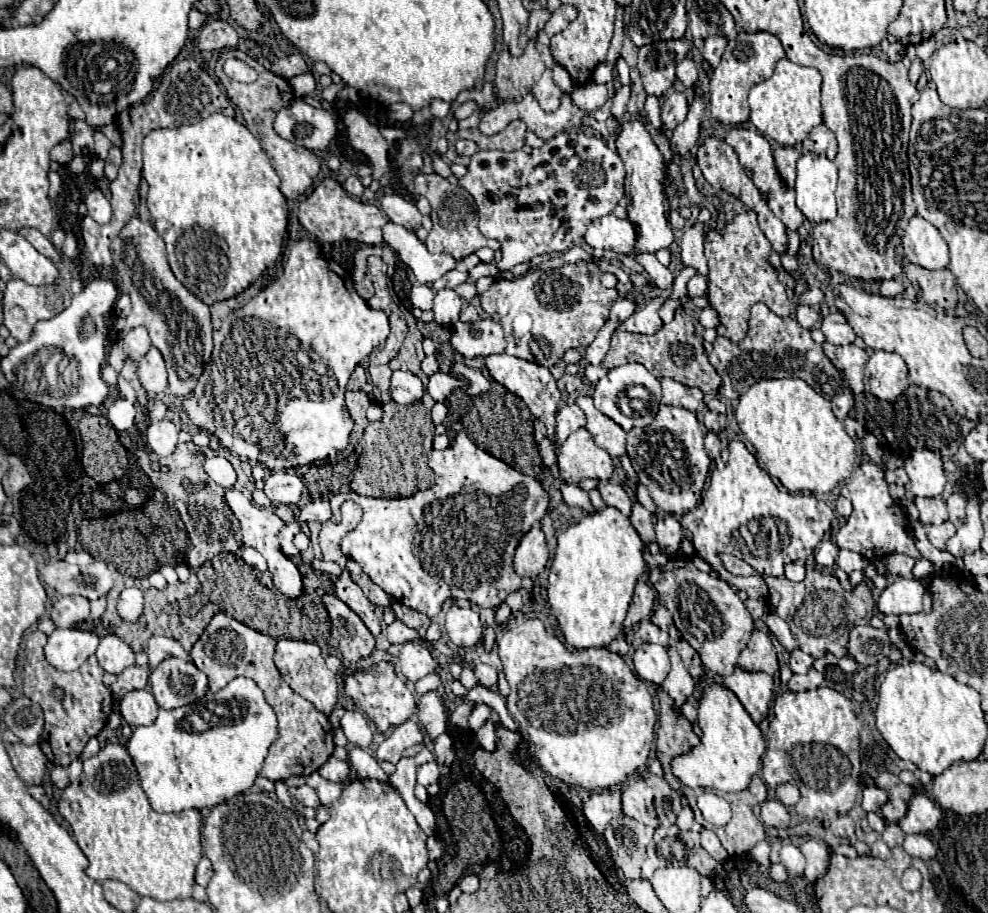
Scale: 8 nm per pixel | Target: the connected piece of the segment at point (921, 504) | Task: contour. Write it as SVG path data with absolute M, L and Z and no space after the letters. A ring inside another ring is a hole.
M935 496L935 498L917 498L915 504L919 508L921 524L941 524L941 522L947 520L945 500L941 496Z

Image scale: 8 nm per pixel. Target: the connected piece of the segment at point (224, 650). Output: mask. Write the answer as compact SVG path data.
M217 612L201 638L193 644L191 658L199 670L203 670L209 678L209 690L217 692L227 686L233 678L245 676L255 680L255 684L263 690L265 700L275 710L279 720L279 738L269 746L269 754L261 768L261 776L269 778L271 782L287 780L289 776L309 776L317 772L333 754L333 726L329 718L319 712L311 702L301 698L297 692L289 688L289 684L281 678L279 670L273 664L275 654L275 640L265 636L235 618Z

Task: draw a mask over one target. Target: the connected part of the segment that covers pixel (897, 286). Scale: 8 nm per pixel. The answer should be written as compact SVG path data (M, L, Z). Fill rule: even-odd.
M893 278L893 280L883 280L881 282L881 288L879 288L879 294L881 296L897 296L905 290L901 278Z

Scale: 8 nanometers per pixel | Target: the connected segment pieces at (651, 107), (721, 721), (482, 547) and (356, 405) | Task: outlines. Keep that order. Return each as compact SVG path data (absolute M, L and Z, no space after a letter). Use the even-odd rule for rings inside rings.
M647 96L645 100L645 114L647 120L655 130L661 130L661 118L659 118L659 98L657 96Z
M721 684L705 686L705 696L699 702L699 726L703 736L689 752L671 760L673 776L689 788L713 788L721 792L743 792L749 788L753 776L761 768L766 742L759 726L751 720L737 696Z
M459 422L455 424L455 430L457 430L457 436L455 436L455 440L451 442L451 446L449 446L447 450L432 450L428 456L428 464L433 468L433 472L435 472L435 486L427 488L425 492L417 492L417 494L413 494L411 498L369 498L369 496L359 496L359 494L355 494L355 492L337 494L337 496L331 498L331 510L333 510L331 520L333 520L335 524L341 522L339 506L341 506L345 500L353 500L353 502L357 502L357 504L363 508L363 520L357 524L357 528L355 528L353 532L347 532L347 534L343 536L343 540L341 540L341 550L343 550L343 554L345 554L347 558L359 562L361 570L363 570L377 586L381 586L387 594L391 594L397 602L401 602L401 604L405 604L405 606L409 606L409 608L413 608L413 610L417 610L417 612L423 612L423 614L427 614L429 618L435 618L435 616L439 614L441 604L443 604L447 598L465 598L465 600L469 600L469 602L473 602L473 604L477 604L477 606L481 606L481 608L497 608L511 592L519 590L519 588L521 588L521 578L519 578L519 576L515 574L515 570L513 570L513 552L515 552L515 546L519 544L521 536L523 536L535 522L539 522L539 520L545 516L547 504L549 504L549 496L547 496L547 492L541 488L539 480L529 478L529 476L525 476L525 474L513 470L513 468L507 466L505 462L501 462L501 460L493 458L491 454L483 452L481 448L477 448L477 446L467 438L467 434L463 432L463 426L461 426ZM419 522L421 522L421 547L415 540L415 538L417 538L417 532L419 532Z
M357 390L357 392L345 392L345 402L347 402L349 414L351 414L353 422L355 422L355 428L353 428L353 434L351 434L351 444L355 444L355 442L361 440L363 430L369 424L369 420L365 418L365 412L367 412L371 400L369 400L369 396L365 392Z

